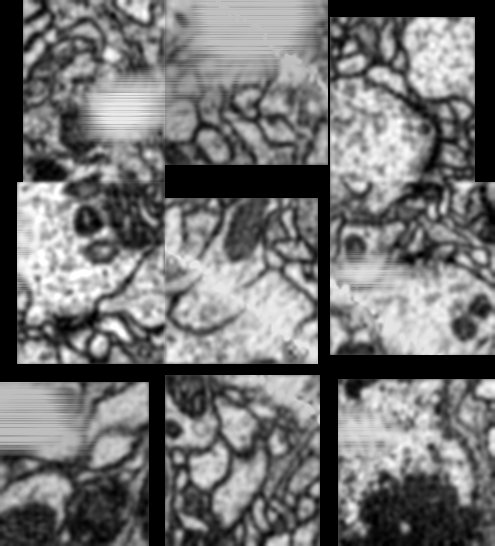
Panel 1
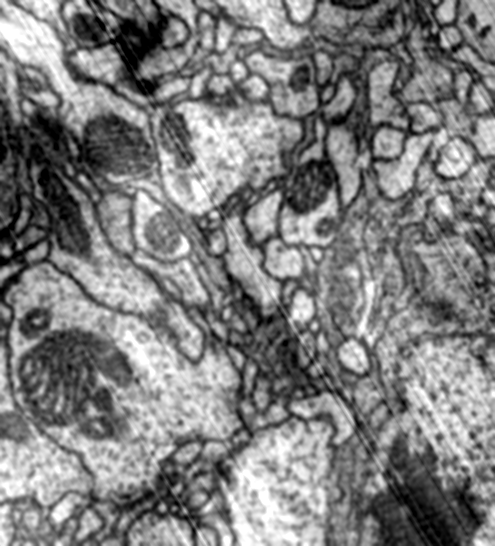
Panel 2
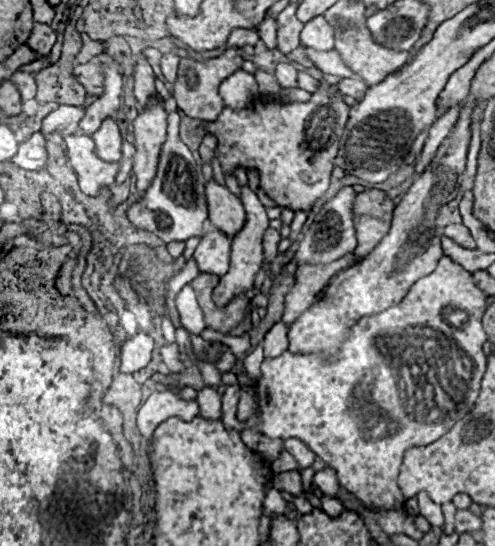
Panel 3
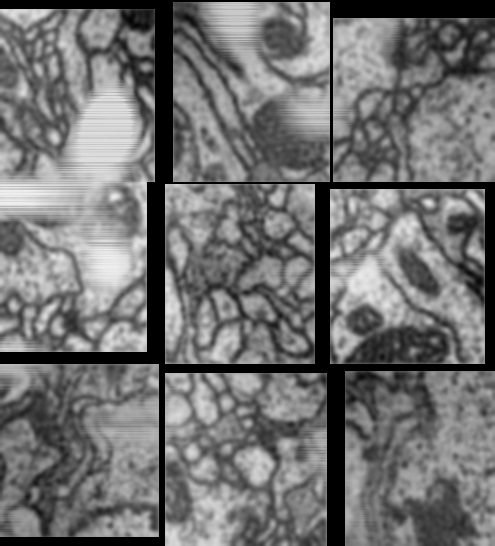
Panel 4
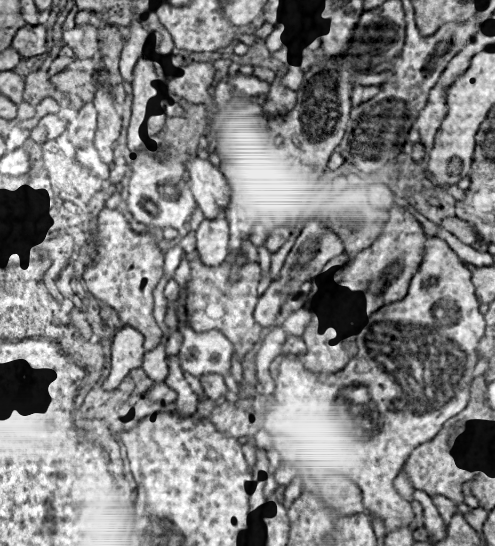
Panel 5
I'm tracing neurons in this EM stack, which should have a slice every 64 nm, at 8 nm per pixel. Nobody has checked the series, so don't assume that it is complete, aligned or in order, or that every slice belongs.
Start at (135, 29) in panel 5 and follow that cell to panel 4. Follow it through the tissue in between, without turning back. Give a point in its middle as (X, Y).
(176, 249)

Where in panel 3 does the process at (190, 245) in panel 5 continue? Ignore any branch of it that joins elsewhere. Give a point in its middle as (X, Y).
(191, 271)

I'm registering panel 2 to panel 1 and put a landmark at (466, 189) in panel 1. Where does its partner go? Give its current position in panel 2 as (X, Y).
(185, 22)

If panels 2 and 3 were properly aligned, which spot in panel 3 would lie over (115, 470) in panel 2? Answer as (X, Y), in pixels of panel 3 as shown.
(379, 470)

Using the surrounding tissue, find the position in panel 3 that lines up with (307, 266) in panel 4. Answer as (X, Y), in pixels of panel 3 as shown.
(6, 82)

